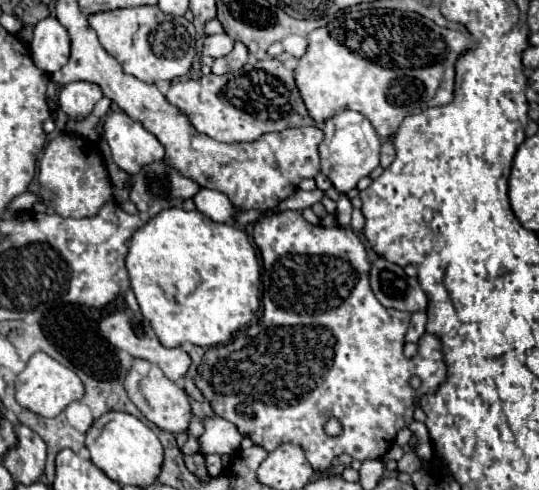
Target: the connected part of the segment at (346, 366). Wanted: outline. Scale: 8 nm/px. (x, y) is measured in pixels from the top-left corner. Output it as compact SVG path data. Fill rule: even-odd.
M282 211L282 213L272 215L272 217L260 217L258 223L254 225L252 239L255 245L258 245L258 249L260 249L262 267L264 267L264 273L262 273L262 305L264 305L262 317L254 325L254 335L248 333L248 331L240 331L240 335L234 337L234 341L208 349L208 353L206 353L206 357L204 357L204 361L202 361L200 369L198 369L198 375L194 379L196 387L212 403L212 409L214 409L216 415L220 415L222 419L234 423L242 435L250 437L256 445L264 447L266 451L274 451L280 443L294 443L294 445L302 447L304 453L306 453L306 459L308 459L308 463L312 465L314 471L326 471L340 453L348 453L350 457L360 459L360 461L382 457L390 449L390 445L394 443L396 433L402 427L410 425L412 413L416 409L414 399L424 395L424 393L428 393L428 391L434 391L444 381L446 365L444 365L444 359L442 359L442 353L440 353L440 341L434 335L426 333L418 341L418 345L420 345L418 355L414 359L404 357L402 349L404 349L404 335L406 335L408 325L410 325L410 313L396 311L396 309L386 309L374 297L374 293L370 289L370 281L368 281L368 273L370 273L368 253L366 253L362 241L356 237L356 233L350 227L312 225L298 211ZM414 375L422 381L420 389L412 389L410 387L410 379ZM328 417L338 417L342 421L342 425L344 425L342 435L330 437L330 435L324 433L324 421Z

